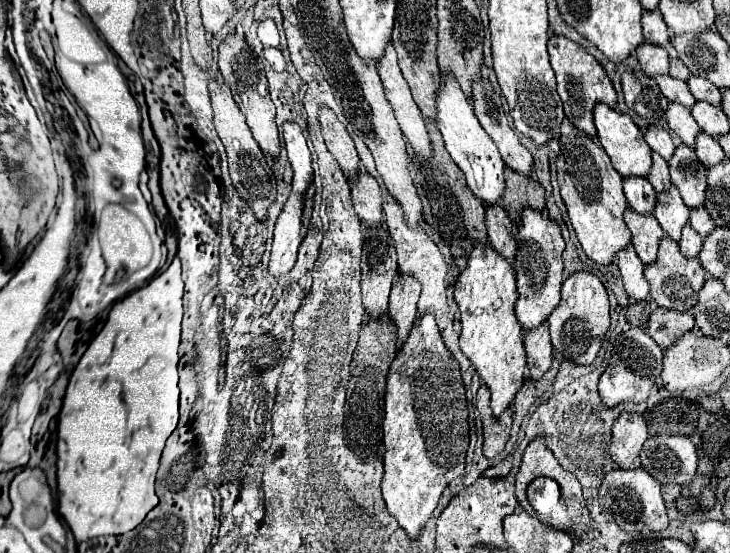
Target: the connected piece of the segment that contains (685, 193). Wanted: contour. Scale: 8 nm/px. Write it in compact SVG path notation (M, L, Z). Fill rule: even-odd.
M678 145L674 157L670 159L670 177L678 187L684 203L690 209L704 207L706 203L706 173L708 169L698 161L694 149L688 145Z

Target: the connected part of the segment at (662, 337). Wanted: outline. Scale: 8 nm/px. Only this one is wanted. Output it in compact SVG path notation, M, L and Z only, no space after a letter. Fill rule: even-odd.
M658 307L648 321L648 333L650 337L666 351L668 347L674 345L680 337L696 329L696 321L690 313L680 313L672 309L662 309Z

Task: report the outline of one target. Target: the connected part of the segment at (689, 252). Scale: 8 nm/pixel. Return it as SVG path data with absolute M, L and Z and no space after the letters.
M686 225L686 229L682 231L682 241L678 243L682 247L684 257L698 257L698 253L702 251L702 243L704 239L698 237L698 233L694 233L690 225Z

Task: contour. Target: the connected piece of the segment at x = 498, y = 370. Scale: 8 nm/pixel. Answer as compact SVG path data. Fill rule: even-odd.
M476 243L472 255L468 257L468 267L456 281L454 299L462 313L460 349L478 371L482 385L488 385L492 395L492 411L498 419L506 409L512 407L526 379L526 349L522 339L524 333L514 311L518 291L512 265L508 265L508 261L504 261L504 257L498 255L490 245Z

